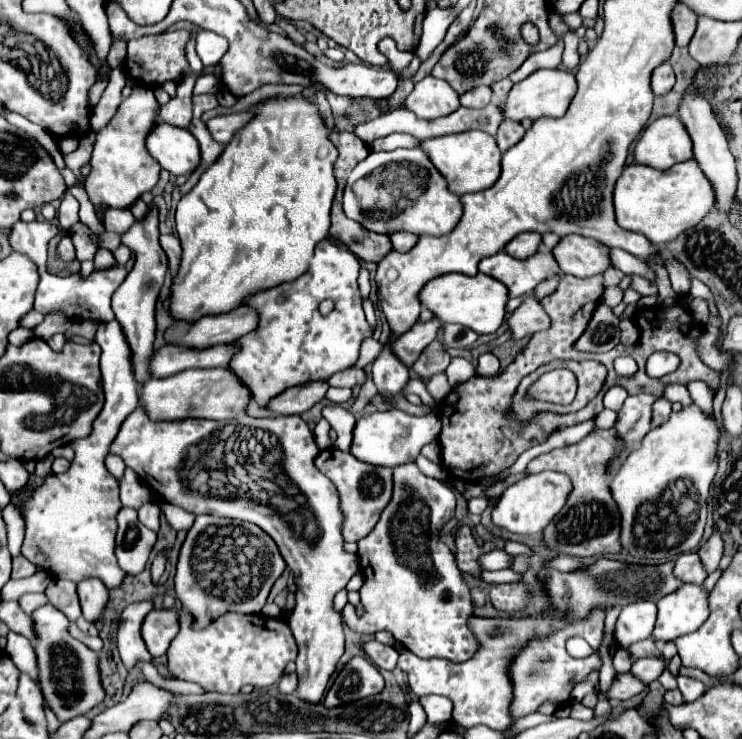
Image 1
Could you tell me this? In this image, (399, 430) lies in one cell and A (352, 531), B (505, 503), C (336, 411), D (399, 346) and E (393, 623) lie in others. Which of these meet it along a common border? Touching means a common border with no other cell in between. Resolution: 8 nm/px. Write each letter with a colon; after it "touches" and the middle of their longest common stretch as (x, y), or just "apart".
A: touches (368, 463)
B: apart
C: touches (352, 435)
D: apart
E: touches (402, 464)

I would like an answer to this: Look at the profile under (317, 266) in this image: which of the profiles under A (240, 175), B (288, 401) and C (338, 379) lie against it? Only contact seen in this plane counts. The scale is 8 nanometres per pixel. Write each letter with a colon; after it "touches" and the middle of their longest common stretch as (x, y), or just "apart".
A: touches (286, 280)
B: touches (292, 386)
C: touches (339, 370)

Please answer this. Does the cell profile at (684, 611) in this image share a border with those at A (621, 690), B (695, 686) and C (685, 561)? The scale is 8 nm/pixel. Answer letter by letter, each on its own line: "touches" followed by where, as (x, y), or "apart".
A: apart
B: apart
C: touches (692, 583)

